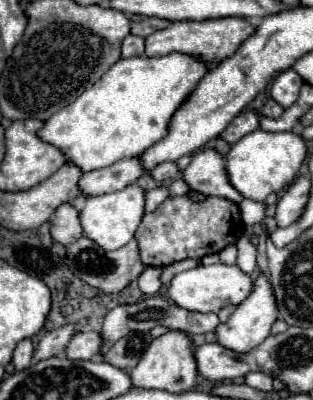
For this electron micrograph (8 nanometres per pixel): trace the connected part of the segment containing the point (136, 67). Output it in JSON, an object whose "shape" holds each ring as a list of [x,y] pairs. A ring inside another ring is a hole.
{"shape":[[[187,53],[119,59],[89,91],[51,115],[39,135],[45,143],[59,147],[83,171],[109,167],[123,157],[141,155],[161,141],[169,131],[171,117],[205,73],[207,63]]]}

